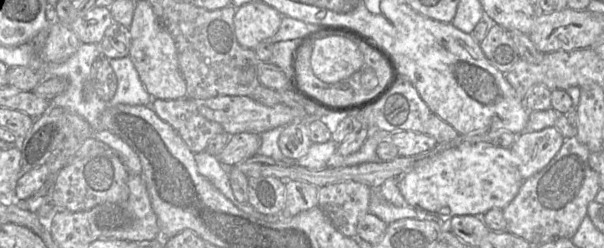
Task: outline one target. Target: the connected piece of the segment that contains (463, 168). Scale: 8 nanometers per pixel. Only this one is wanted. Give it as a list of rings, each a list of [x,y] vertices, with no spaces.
[[[481,142],[460,144],[434,156],[425,164],[401,176],[399,190],[409,207],[424,213],[425,220],[437,220],[441,224],[447,224],[455,216],[484,215],[494,208],[503,210],[516,197],[523,181],[516,157],[510,148]]]

